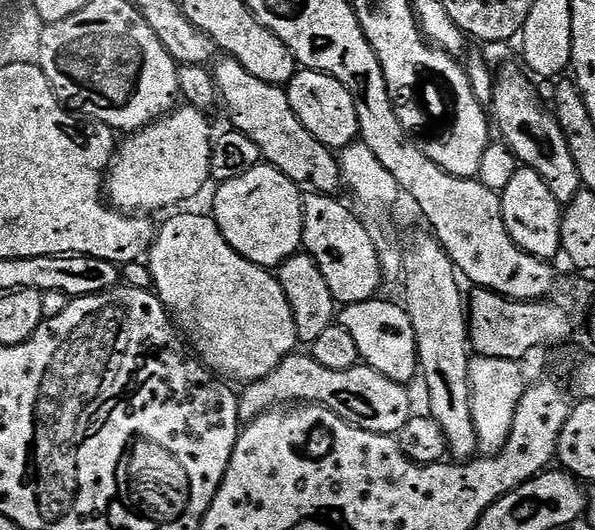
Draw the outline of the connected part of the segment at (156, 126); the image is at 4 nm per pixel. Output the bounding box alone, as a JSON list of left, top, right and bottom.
[105,107,213,215]

